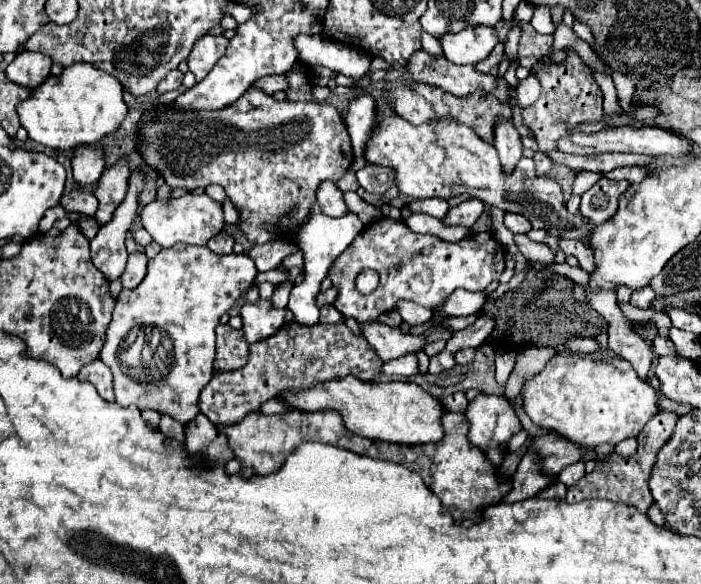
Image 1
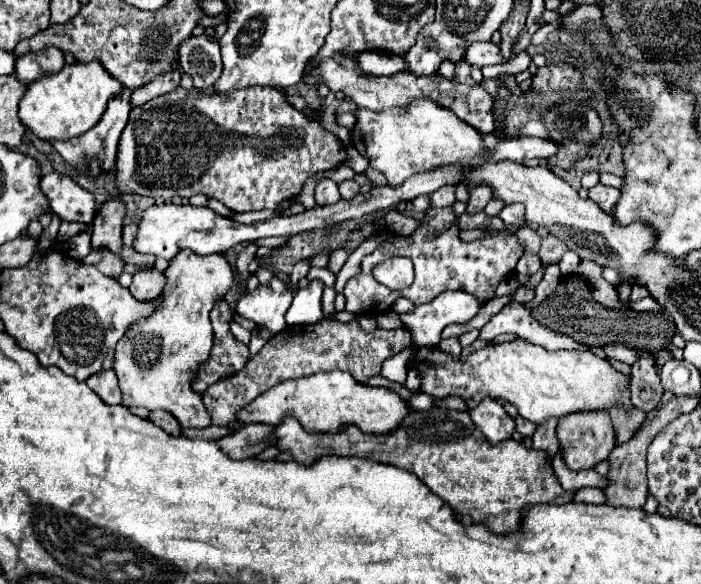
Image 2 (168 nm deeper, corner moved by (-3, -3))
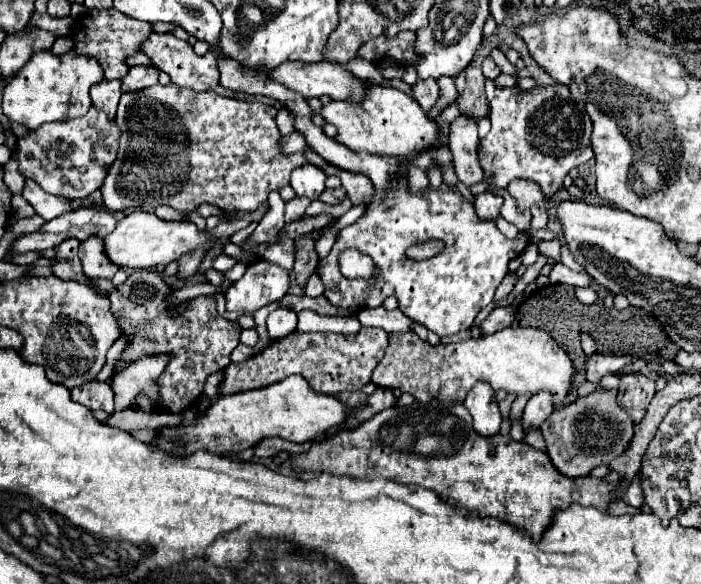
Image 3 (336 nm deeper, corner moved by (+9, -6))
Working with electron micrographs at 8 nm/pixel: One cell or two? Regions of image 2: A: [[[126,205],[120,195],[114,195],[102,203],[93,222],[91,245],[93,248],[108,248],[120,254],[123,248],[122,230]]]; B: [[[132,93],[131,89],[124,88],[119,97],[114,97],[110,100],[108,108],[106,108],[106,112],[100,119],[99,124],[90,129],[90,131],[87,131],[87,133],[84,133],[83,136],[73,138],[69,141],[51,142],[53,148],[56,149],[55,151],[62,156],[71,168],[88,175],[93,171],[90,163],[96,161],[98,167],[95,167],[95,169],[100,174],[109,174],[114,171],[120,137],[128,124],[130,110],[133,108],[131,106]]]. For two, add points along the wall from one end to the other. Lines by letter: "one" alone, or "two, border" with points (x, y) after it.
A: one
B: one

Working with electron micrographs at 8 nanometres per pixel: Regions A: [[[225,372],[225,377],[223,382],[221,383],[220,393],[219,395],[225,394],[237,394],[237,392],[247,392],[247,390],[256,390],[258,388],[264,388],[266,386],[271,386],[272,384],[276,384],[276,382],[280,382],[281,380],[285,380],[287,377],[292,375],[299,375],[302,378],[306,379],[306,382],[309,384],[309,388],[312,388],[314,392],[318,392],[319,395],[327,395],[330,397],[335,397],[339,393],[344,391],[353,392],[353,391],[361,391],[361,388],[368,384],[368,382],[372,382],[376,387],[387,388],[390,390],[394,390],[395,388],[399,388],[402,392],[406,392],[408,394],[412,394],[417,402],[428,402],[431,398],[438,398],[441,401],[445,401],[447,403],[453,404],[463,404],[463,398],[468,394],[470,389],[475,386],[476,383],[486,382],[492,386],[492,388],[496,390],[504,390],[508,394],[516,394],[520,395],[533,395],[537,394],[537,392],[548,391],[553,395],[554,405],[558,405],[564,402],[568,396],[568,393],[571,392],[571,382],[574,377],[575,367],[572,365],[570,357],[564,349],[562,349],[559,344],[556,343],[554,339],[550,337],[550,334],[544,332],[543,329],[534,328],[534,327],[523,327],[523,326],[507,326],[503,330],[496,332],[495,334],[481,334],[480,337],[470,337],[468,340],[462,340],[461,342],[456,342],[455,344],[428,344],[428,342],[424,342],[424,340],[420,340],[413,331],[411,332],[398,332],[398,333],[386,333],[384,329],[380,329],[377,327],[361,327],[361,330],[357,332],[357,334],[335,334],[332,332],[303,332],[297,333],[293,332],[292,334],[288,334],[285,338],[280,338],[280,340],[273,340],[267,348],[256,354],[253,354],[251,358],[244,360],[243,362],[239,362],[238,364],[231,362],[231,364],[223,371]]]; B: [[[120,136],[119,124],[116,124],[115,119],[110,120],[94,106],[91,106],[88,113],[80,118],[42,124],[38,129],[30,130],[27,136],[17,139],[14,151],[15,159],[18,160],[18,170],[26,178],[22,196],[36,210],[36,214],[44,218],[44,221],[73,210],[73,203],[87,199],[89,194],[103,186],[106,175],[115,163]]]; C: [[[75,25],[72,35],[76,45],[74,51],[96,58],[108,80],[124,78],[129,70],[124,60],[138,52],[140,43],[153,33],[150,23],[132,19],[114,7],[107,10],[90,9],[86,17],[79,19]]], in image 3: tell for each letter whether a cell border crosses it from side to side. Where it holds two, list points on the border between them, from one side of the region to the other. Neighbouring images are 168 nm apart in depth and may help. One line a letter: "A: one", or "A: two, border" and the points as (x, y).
A: two, border (389, 333), (384, 353), (371, 371), (370, 381)
B: two, border (26, 179), (33, 179), (46, 191), (62, 195), (73, 202)
C: one

